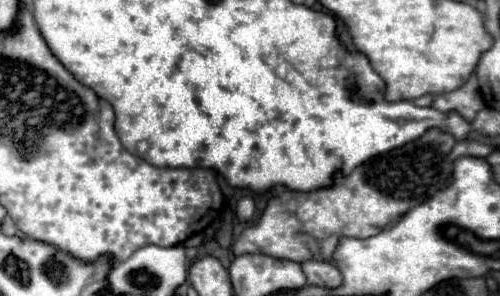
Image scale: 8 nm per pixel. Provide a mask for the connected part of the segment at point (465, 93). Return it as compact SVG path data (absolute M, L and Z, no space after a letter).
M470 76L460 88L448 92L448 94L440 94L434 98L432 104L436 110L440 112L450 112L456 110L460 112L466 120L472 120L476 116L478 110L484 108L484 102L480 100L480 92L478 92L478 84L476 78Z

